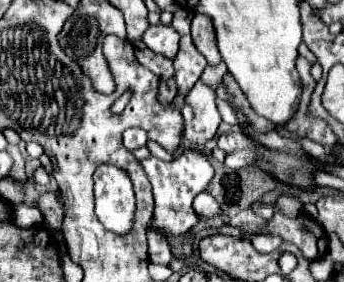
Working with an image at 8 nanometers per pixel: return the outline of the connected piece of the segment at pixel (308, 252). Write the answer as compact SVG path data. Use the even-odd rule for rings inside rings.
M274 213L272 219L266 221L264 235L276 235L284 241L294 243L306 259L311 261L323 257L328 245L326 231L308 215L298 215L298 217L286 217L284 213Z

